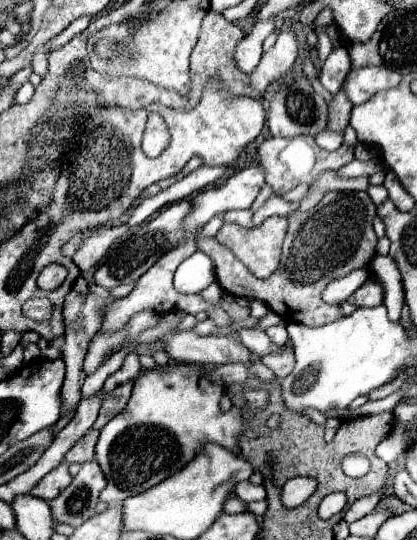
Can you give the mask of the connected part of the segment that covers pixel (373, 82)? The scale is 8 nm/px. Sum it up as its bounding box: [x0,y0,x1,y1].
[347,68,401,104]

